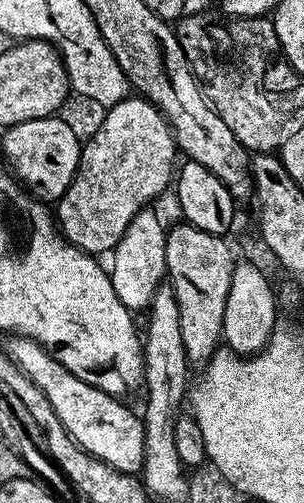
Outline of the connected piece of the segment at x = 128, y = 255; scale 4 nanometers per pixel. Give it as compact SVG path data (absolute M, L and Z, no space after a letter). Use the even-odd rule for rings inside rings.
M149 207L138 211L138 215L130 221L130 227L122 235L110 254L110 276L114 292L122 300L127 309L138 313L147 310L154 295L165 284L168 268L166 267L166 225L160 222L155 208Z

